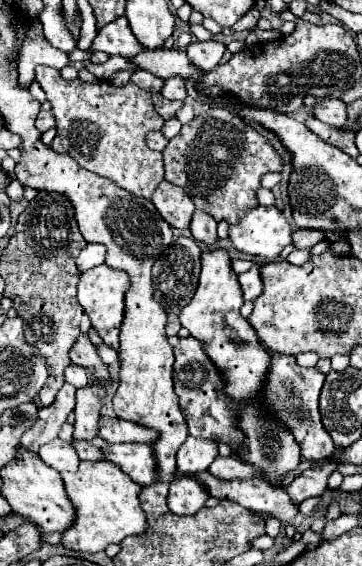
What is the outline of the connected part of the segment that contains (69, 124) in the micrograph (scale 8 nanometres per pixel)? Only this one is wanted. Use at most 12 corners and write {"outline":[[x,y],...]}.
{"outline":[[39,65],[53,147],[149,199],[163,155],[151,93]]}

